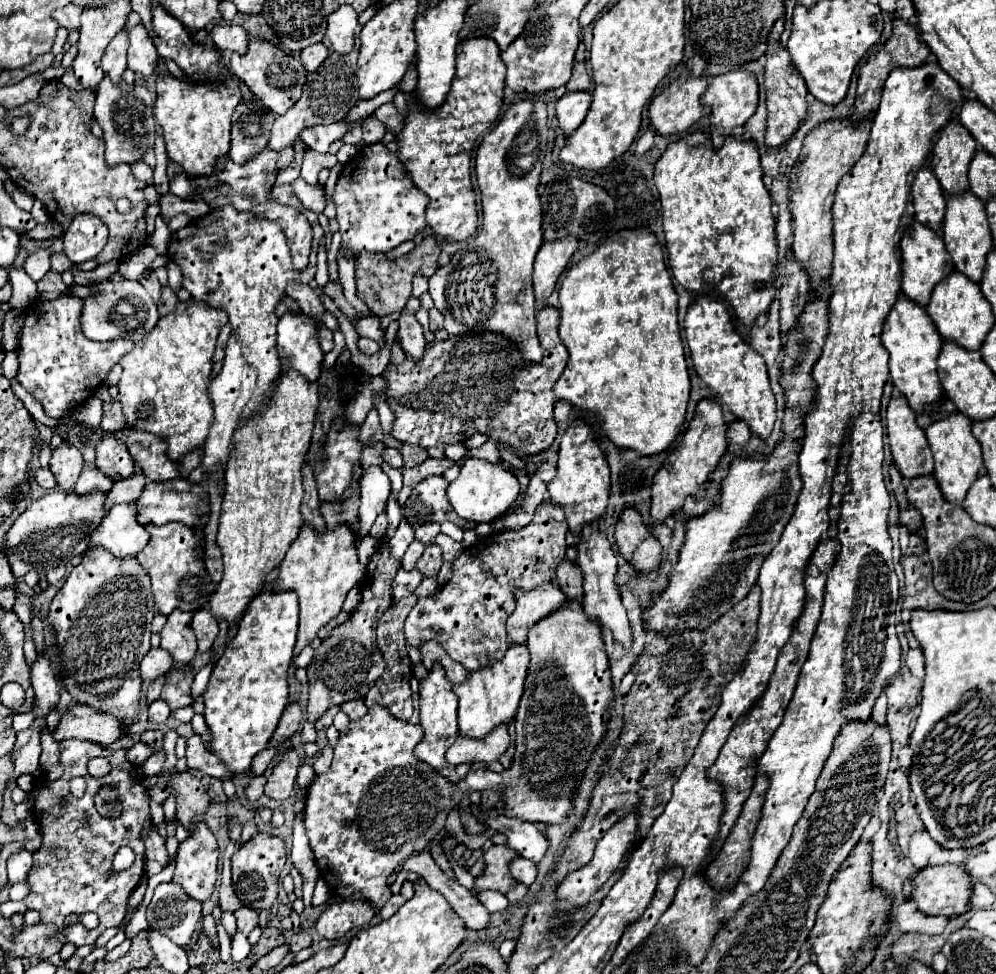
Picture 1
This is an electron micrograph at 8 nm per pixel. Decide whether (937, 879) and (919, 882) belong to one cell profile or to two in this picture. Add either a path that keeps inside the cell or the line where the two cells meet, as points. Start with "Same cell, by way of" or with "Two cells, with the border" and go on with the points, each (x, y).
Same cell, by way of (927, 888)

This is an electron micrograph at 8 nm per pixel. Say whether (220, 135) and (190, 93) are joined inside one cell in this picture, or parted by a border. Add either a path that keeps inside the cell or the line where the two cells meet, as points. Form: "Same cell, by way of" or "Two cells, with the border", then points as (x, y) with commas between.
Same cell, by way of (215, 127)

